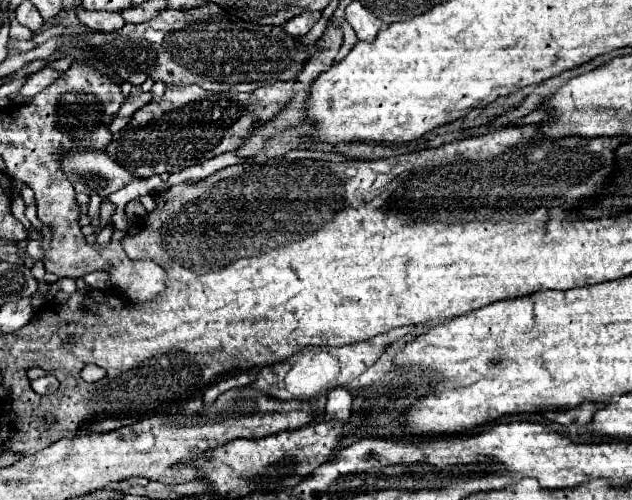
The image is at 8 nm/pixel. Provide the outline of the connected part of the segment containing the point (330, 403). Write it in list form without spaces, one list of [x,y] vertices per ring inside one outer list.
[[[333,389],[327,397],[327,417],[329,421],[349,423],[352,414],[353,397],[347,389]]]

